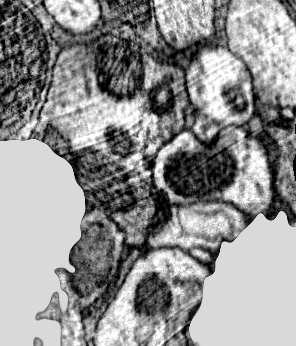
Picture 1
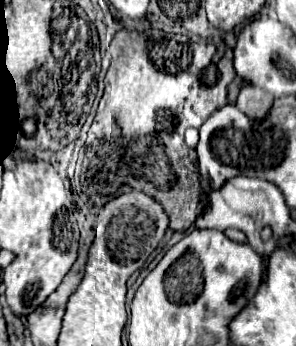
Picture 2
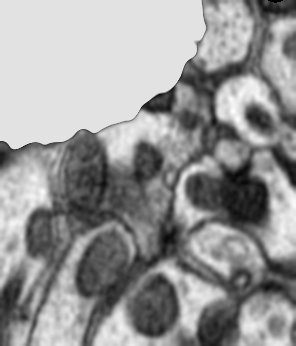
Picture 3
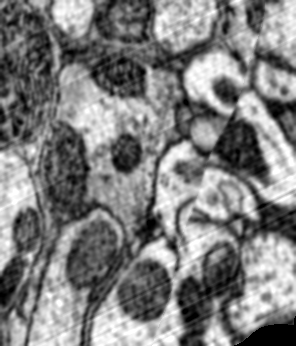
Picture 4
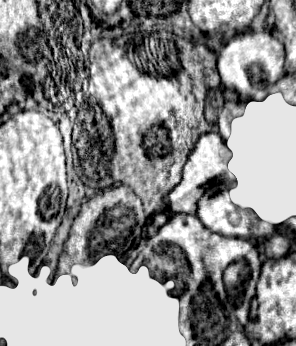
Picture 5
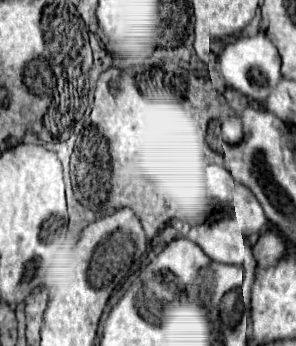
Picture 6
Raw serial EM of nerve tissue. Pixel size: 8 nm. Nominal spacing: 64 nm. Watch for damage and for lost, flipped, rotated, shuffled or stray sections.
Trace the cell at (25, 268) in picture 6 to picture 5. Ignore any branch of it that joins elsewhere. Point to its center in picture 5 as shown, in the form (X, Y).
(24, 190)

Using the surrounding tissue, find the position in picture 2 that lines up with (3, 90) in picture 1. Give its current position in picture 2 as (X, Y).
(52, 104)

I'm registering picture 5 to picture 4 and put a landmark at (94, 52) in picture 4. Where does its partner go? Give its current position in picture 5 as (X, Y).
(123, 29)

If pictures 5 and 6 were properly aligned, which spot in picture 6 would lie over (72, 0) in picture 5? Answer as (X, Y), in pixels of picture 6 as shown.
(81, 29)

